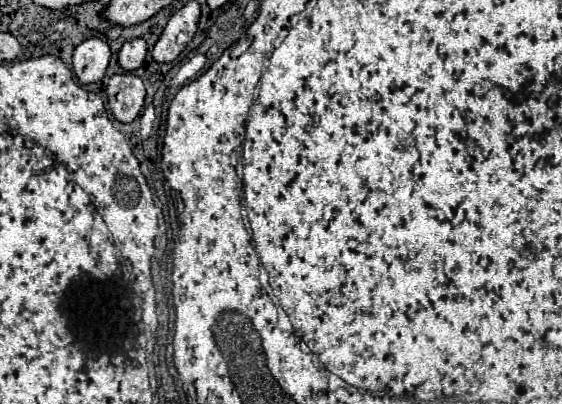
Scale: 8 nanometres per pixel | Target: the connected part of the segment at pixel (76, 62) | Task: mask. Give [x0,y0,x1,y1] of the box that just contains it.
[72,38,110,84]

